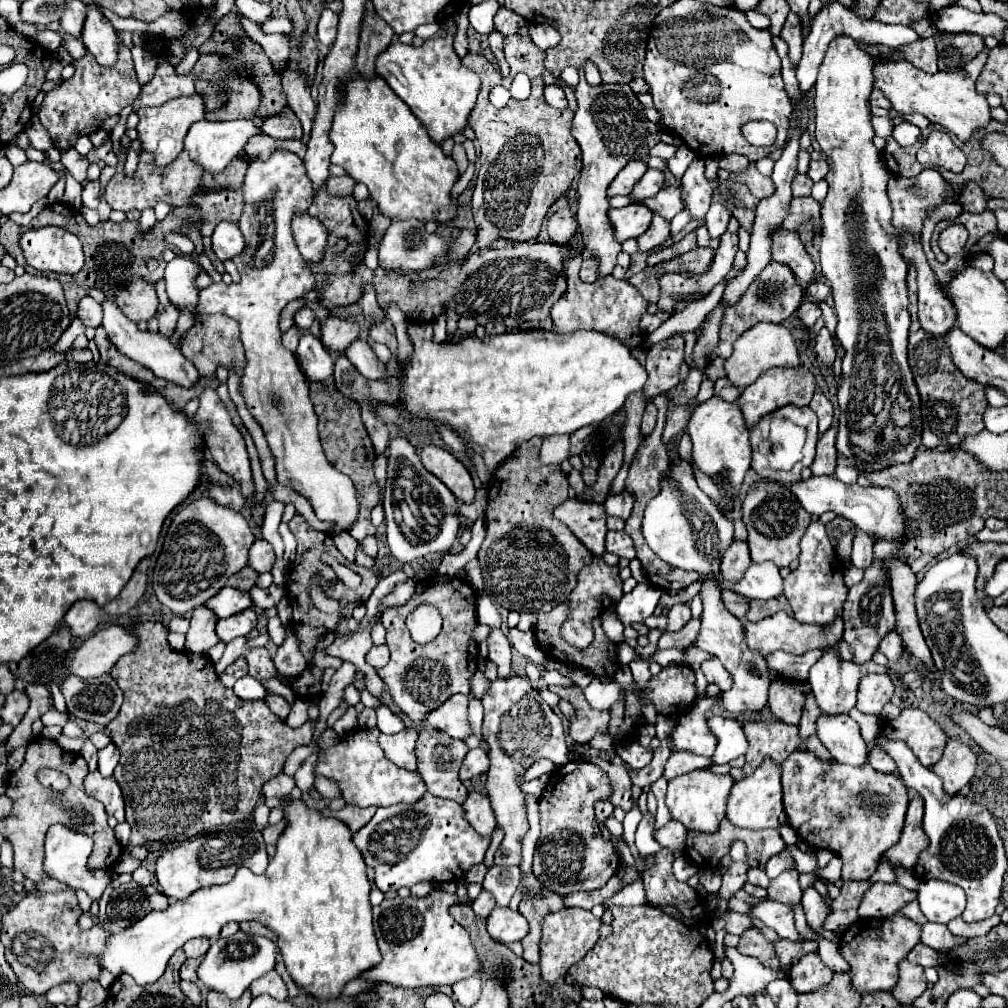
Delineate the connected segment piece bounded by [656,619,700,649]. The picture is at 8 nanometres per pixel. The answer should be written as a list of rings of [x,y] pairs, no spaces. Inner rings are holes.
[[[690,619],[680,631],[662,631],[656,649],[670,649],[670,647],[688,647],[700,629],[700,619]]]

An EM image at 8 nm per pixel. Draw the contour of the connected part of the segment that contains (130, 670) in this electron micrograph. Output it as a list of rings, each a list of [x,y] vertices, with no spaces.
[[[146,621],[146,623],[134,623],[128,629],[132,629],[134,633],[138,633],[140,637],[140,647],[130,653],[124,655],[110,671],[110,675],[118,681],[118,687],[124,691],[124,703],[122,709],[118,713],[116,719],[112,719],[106,727],[104,733],[112,739],[112,743],[120,749],[122,757],[120,763],[116,765],[114,771],[114,779],[118,781],[124,801],[126,801],[126,821],[132,825],[132,835],[130,835],[130,845],[134,847],[146,847],[150,853],[164,853],[166,849],[174,849],[178,847],[182,841],[206,833],[206,831],[216,831],[214,827],[222,827],[222,825],[230,825],[230,823],[240,823],[244,819],[248,819],[252,815],[252,811],[256,809],[256,803],[260,801],[262,795],[262,785],[266,781],[270,781],[272,777],[282,773],[284,761],[290,755],[290,751],[298,745],[306,745],[312,739],[312,731],[314,731],[314,721],[306,721],[300,729],[290,729],[282,719],[278,719],[266,705],[266,701],[242,701],[238,697],[234,697],[232,689],[226,689],[218,679],[216,679],[216,671],[212,669],[212,663],[208,657],[204,655],[194,655],[194,653],[178,653],[174,649],[170,649],[168,643],[168,629],[164,627],[164,623],[160,621]]]

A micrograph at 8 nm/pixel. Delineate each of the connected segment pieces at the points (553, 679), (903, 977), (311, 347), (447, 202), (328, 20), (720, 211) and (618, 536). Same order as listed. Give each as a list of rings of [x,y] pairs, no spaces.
[[[546,671],[542,675],[548,685],[560,685],[560,687],[576,687],[574,681],[570,681],[566,675],[560,675],[558,671]]]
[[[906,959],[898,963],[898,983],[892,989],[894,999],[900,1005],[910,1005],[916,997],[920,997],[926,989],[926,977],[920,965],[914,965]]]
[[[304,333],[300,337],[300,347],[296,351],[296,357],[308,381],[326,381],[328,377],[332,377],[334,371],[334,359],[320,343],[322,341],[312,333]]]
[[[354,75],[344,87],[344,105],[336,109],[330,131],[334,143],[331,164],[344,167],[350,177],[364,183],[382,215],[450,225],[460,209],[460,201],[452,197],[452,187],[458,181],[454,159],[444,155],[442,147],[430,139],[426,127],[382,77],[368,81]]]
[[[324,9],[318,21],[318,41],[330,47],[336,39],[336,25],[338,25],[338,15],[332,9]]]
[[[712,203],[704,221],[706,221],[710,237],[720,237],[726,231],[726,225],[730,221],[730,211],[726,207],[722,207],[720,203]]]
[[[608,531],[606,535],[606,549],[618,557],[626,557],[626,559],[634,559],[634,545],[632,539],[624,533],[624,531]]]

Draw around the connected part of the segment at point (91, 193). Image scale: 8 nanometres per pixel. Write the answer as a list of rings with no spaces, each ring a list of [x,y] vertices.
[[[100,180],[86,183],[86,187],[82,191],[82,203],[90,209],[96,209],[98,207],[98,197],[100,197]]]

